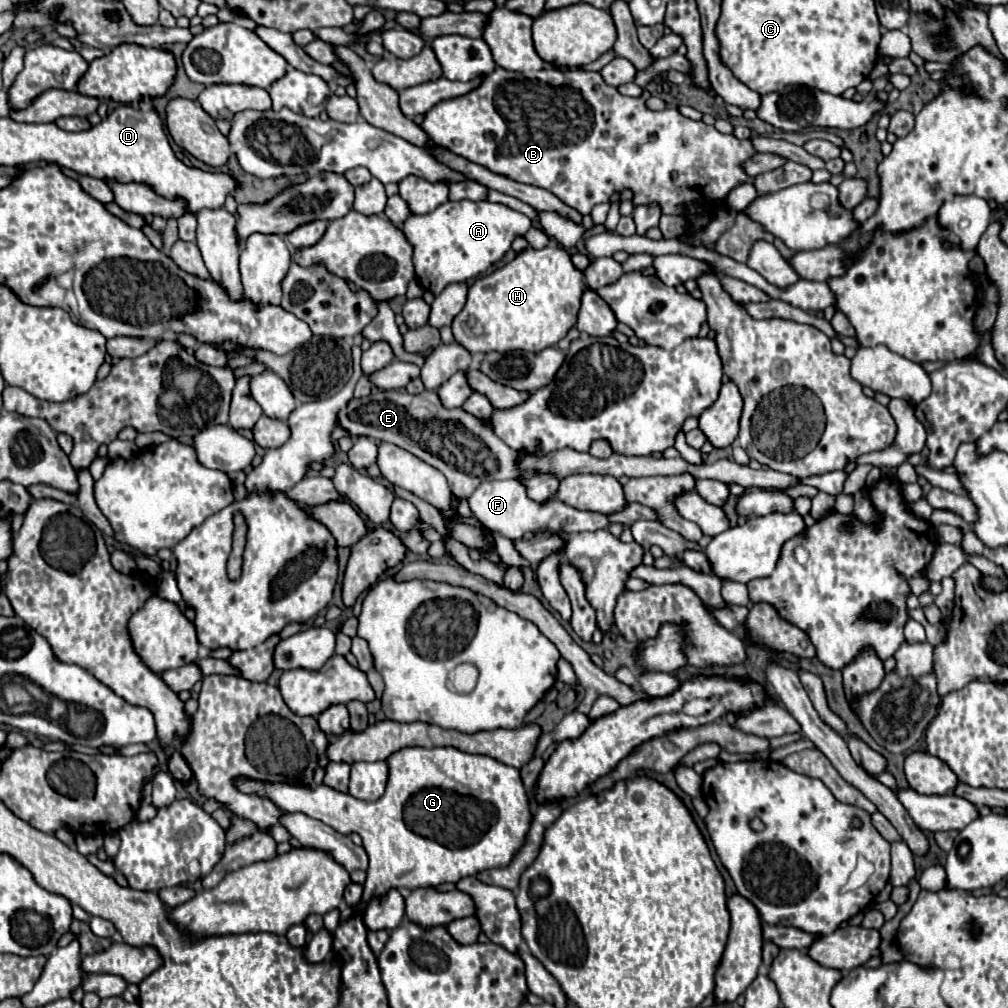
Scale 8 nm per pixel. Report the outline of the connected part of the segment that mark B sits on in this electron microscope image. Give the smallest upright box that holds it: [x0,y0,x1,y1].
[422,68,758,236]

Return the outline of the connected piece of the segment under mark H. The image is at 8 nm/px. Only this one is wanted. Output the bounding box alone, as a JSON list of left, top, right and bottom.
[452,244,586,354]

